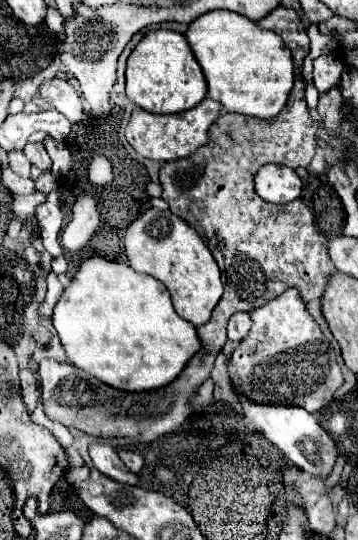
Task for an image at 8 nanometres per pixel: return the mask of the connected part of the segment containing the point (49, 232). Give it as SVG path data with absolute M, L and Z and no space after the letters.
M51 192L49 194L49 202L41 204L37 208L37 220L41 224L41 238L43 238L43 246L45 250L57 258L63 254L63 248L59 244L59 230L63 224L63 216L59 210L59 192Z

